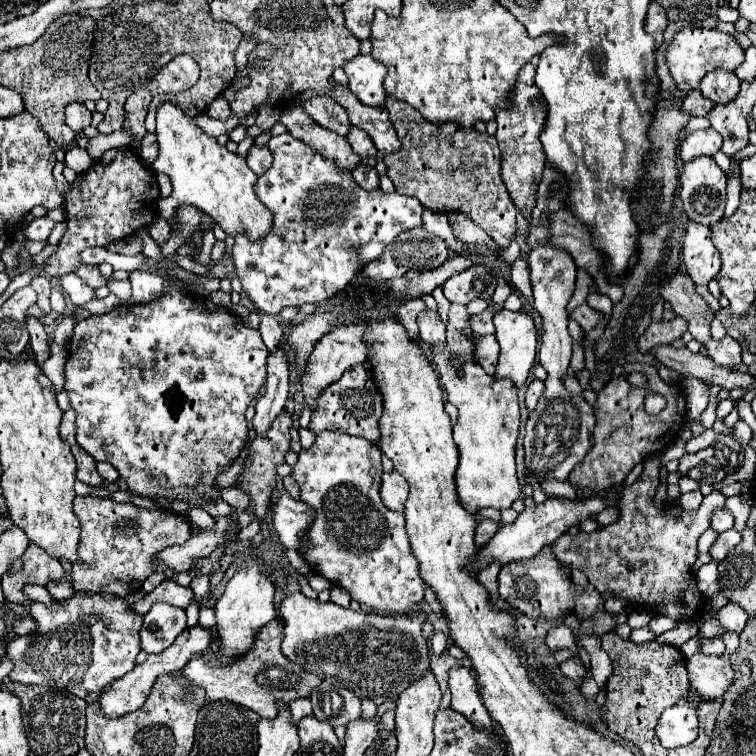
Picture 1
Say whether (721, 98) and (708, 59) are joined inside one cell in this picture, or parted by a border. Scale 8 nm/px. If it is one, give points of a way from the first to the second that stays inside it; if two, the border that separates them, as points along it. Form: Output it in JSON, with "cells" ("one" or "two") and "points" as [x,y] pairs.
{"cells":"two","points":[[699,89],[699,85],[702,81],[702,78],[704,78],[704,76],[707,73],[710,73],[712,70],[722,69],[734,72]]}

